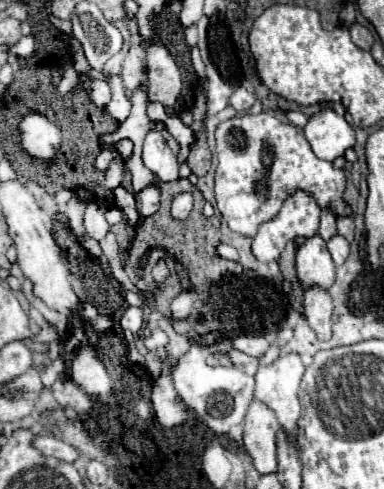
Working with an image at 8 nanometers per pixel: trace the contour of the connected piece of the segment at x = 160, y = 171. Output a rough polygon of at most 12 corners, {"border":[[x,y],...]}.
{"border":[[158,131],[142,161],[162,181],[178,181],[178,161]]}

